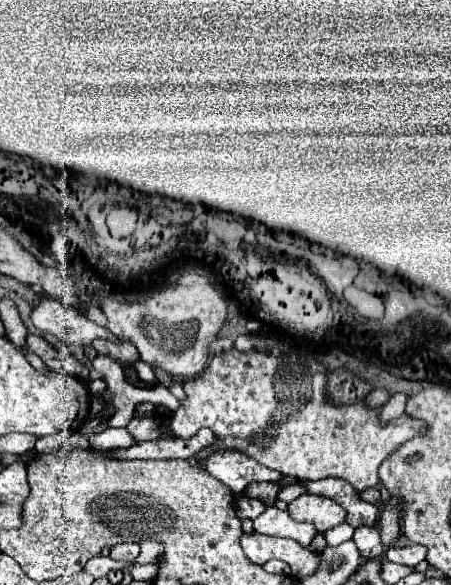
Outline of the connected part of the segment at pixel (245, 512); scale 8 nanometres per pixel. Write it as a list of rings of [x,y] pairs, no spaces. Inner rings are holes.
[[[241,498],[241,500],[237,500],[237,516],[241,520],[245,520],[245,518],[255,520],[265,510],[267,510],[267,504],[261,498]]]

